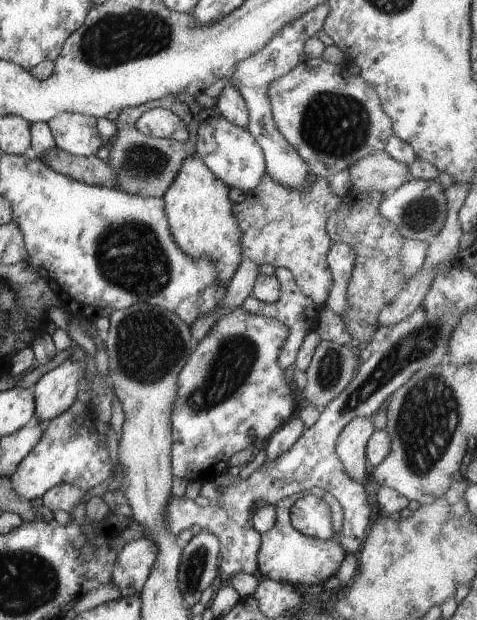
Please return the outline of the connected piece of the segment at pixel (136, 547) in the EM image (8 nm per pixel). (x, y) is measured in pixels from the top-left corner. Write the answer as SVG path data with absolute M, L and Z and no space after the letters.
M138 539L126 543L112 563L110 585L114 585L122 597L139 595L156 561L158 549L150 539Z

